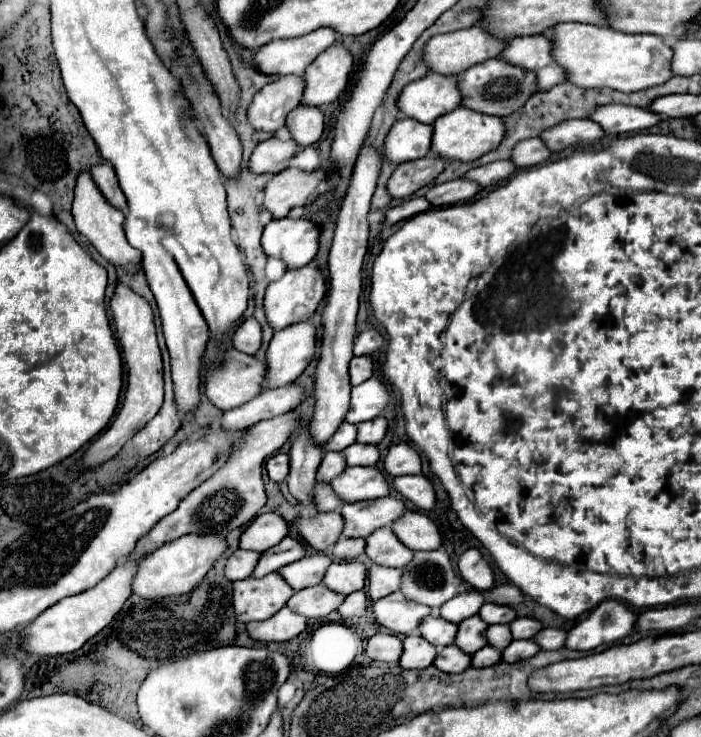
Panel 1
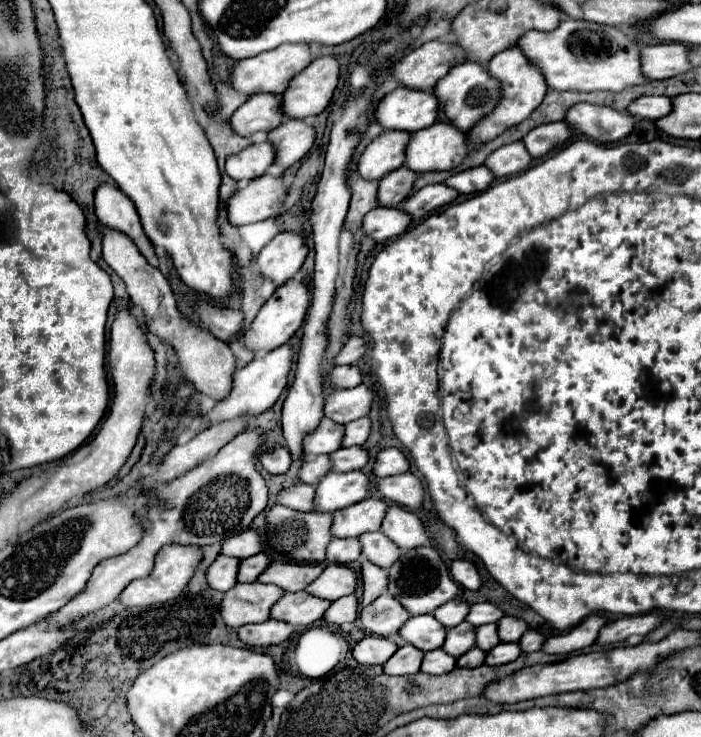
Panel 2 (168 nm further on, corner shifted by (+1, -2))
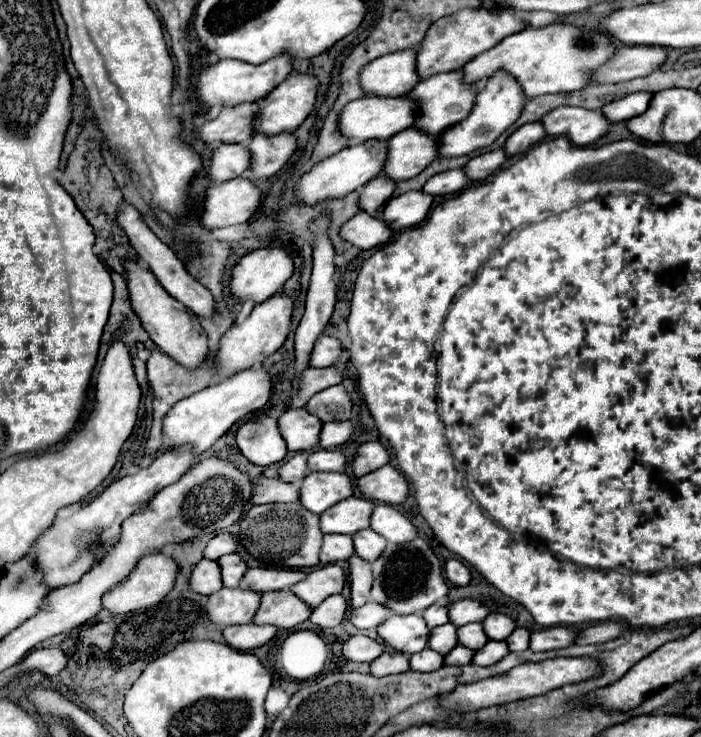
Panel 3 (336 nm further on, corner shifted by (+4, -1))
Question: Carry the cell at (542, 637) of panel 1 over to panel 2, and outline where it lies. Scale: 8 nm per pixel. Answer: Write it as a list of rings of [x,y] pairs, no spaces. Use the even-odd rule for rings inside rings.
[[[526,631],[522,635],[522,641],[520,641],[520,647],[524,653],[532,653],[532,651],[540,651],[542,645],[544,645],[544,635],[540,635],[538,631]]]

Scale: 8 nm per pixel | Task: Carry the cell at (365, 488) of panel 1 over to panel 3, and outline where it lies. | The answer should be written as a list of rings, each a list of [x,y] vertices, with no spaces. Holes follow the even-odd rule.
[[[309,472],[299,484],[299,502],[313,514],[353,496],[353,486],[343,472]]]

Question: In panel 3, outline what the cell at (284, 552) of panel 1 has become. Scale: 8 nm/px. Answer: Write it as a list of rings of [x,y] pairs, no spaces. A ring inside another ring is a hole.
[[[229,554],[229,556],[221,556],[219,560],[219,568],[221,568],[221,580],[227,588],[235,588],[239,584],[239,580],[243,578],[247,564],[239,554]]]

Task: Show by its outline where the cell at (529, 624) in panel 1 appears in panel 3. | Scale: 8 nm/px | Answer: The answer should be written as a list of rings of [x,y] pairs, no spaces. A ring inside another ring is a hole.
[[[491,612],[481,624],[489,640],[505,640],[517,628],[517,624],[509,616],[499,612]]]

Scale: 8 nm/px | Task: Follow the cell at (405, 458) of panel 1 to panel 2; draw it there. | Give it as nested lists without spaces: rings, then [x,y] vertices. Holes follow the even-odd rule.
[[[390,447],[390,449],[384,449],[378,453],[376,465],[374,465],[374,475],[376,477],[390,477],[390,475],[406,473],[408,469],[410,469],[410,463],[408,463],[406,455],[400,449]]]

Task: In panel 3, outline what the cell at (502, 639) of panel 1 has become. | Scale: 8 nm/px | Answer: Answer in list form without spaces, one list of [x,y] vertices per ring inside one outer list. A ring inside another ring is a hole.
[[[465,624],[465,626],[457,628],[457,640],[459,640],[459,644],[463,644],[471,650],[479,650],[479,648],[483,648],[483,644],[487,644],[487,636],[485,636],[481,624]]]

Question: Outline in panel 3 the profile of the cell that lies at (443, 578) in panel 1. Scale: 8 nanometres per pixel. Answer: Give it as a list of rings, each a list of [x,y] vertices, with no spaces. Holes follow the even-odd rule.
[[[415,538],[407,544],[387,544],[381,556],[371,564],[371,570],[371,600],[383,604],[395,614],[421,614],[431,604],[443,602],[449,592],[449,586],[441,574],[441,562],[423,538]]]

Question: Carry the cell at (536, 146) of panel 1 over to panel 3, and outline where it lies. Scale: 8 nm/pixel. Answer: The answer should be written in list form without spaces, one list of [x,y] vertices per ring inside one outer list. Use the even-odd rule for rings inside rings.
[[[493,150],[493,152],[485,152],[471,158],[463,170],[467,170],[469,180],[481,182],[481,180],[487,180],[487,176],[495,174],[503,166],[503,162],[505,162],[505,152]]]

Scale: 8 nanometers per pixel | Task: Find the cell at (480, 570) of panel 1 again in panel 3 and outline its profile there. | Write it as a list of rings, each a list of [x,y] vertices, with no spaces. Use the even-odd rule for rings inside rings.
[[[455,558],[445,562],[445,576],[447,576],[449,582],[453,582],[457,586],[467,586],[469,580],[471,580],[469,568],[461,560],[455,560]]]

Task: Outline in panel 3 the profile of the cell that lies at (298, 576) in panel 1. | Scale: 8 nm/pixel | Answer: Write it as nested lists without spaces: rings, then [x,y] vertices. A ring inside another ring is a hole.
[[[249,568],[239,582],[241,590],[253,592],[269,592],[269,590],[285,590],[295,582],[303,580],[303,570],[287,570],[287,568]]]

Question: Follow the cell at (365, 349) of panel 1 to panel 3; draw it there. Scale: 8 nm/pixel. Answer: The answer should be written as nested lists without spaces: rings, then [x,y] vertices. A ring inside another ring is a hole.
[[[319,336],[319,340],[313,346],[313,352],[309,356],[311,368],[327,368],[341,356],[341,342],[331,336]]]

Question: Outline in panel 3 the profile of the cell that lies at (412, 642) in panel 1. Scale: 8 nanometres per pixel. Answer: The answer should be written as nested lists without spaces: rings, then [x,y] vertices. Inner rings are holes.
[[[383,652],[369,664],[369,672],[373,676],[389,676],[409,670],[409,658],[399,652]]]

